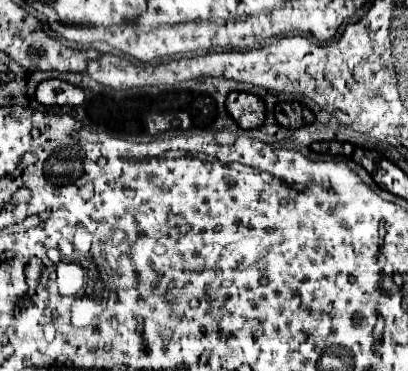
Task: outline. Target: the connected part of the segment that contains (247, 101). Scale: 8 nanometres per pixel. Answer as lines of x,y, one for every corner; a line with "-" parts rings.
231,92
227,96
227,112
243,130
259,128
265,122
265,104
259,96
245,92

